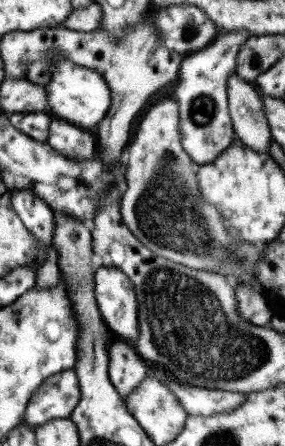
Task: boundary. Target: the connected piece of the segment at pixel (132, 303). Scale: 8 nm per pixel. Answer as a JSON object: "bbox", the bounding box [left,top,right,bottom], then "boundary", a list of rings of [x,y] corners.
{"bbox":[94,266,137,343],"boundary":[[[101,266],[95,271],[94,297],[109,331],[131,343],[137,340],[136,292],[133,283],[120,269]]]}

